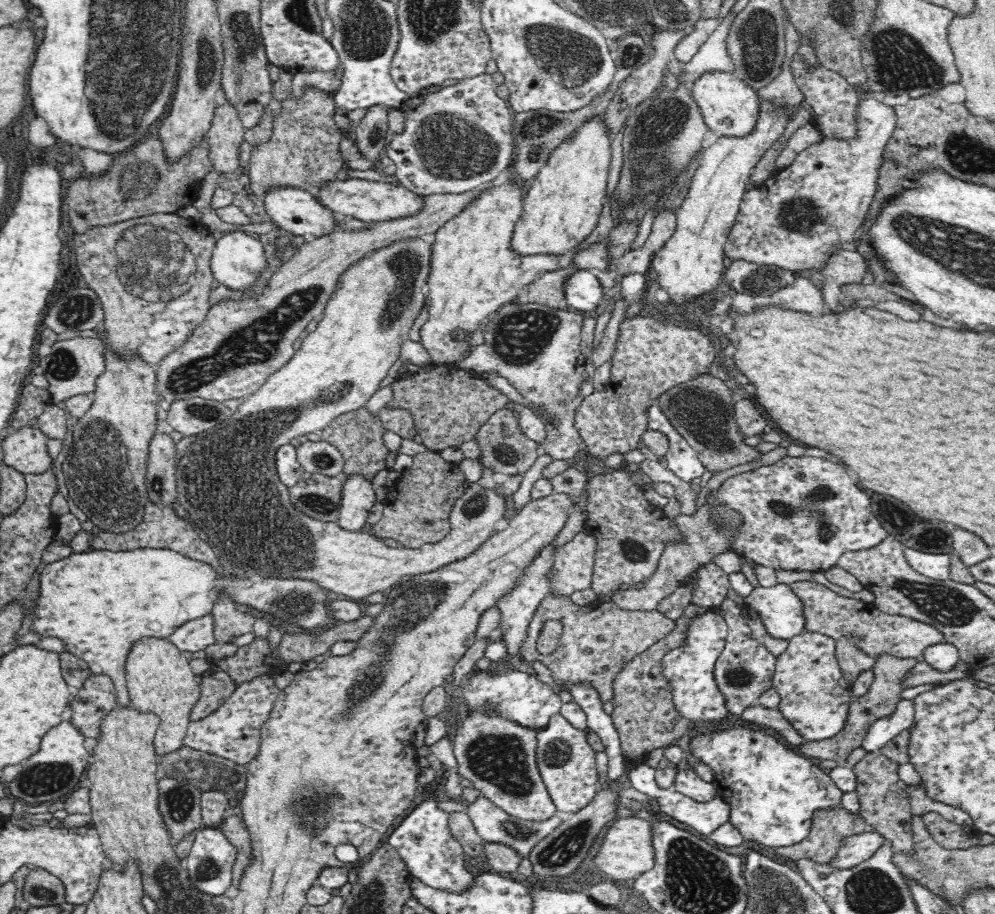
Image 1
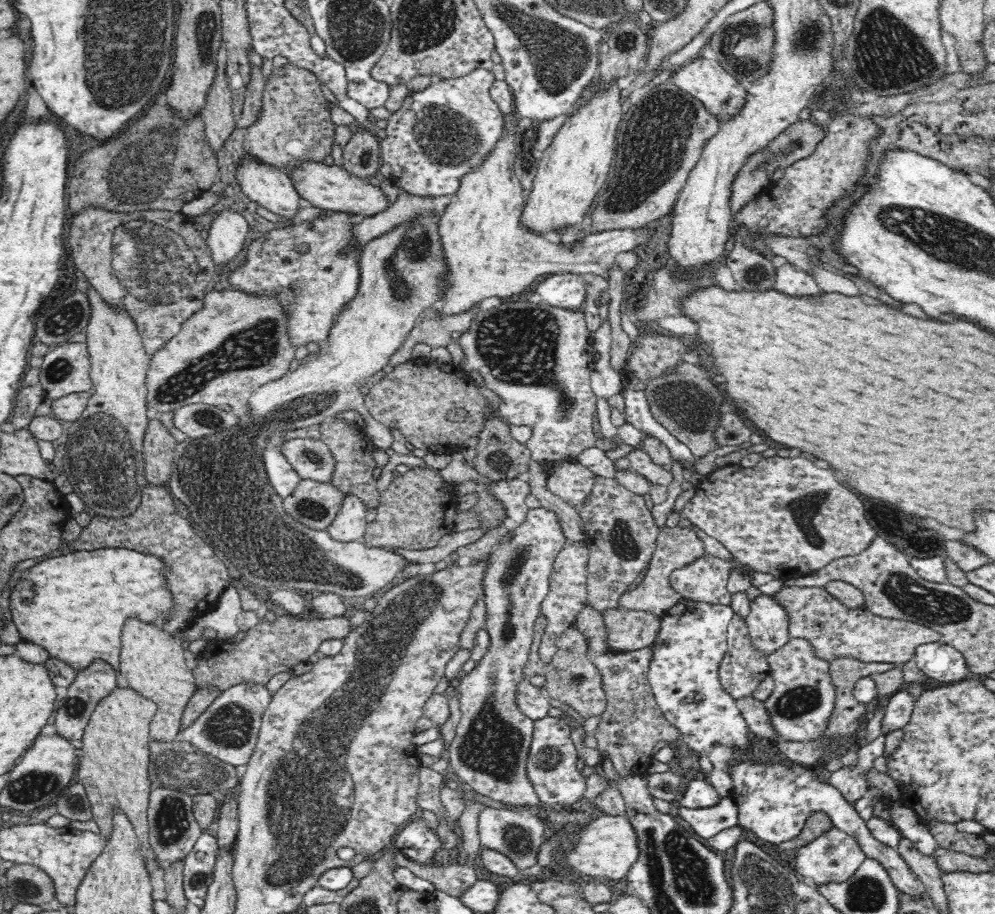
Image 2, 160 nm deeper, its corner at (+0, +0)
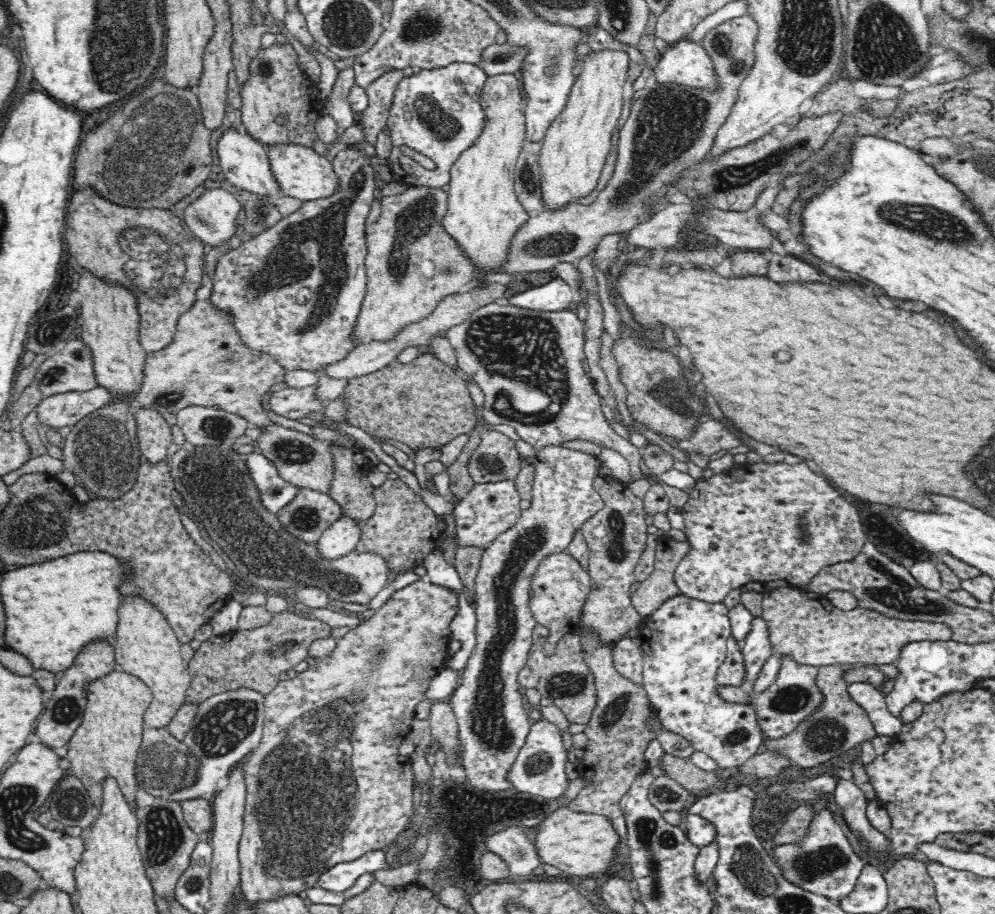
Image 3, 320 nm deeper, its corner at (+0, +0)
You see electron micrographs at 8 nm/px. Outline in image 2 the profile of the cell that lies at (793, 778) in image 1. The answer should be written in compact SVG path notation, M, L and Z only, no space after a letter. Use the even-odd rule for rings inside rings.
M740 761L728 768L734 783L730 798L736 802L739 810L739 826L744 830L752 830L758 838L780 845L792 840L804 828L804 822L812 812L822 811L830 817L834 827L854 837L860 851L866 858L874 859L886 869L888 876L899 890L911 896L918 896L925 890L924 883L907 865L897 849L876 840L867 827L866 817L860 815L854 806L830 783L820 782L810 767L795 764L791 768L784 764L762 764L762 762Z

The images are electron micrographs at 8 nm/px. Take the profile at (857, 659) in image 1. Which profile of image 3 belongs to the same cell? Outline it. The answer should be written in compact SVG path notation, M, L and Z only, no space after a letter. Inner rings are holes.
M848 664L818 668L814 683L816 683L818 691L822 693L822 702L792 732L784 734L780 738L765 737L760 752L762 751L766 755L782 755L782 757L790 759L792 764L797 764L797 767L813 767L824 764L836 756L842 756L843 753L858 744L871 742L877 732L866 711L848 694L847 684L844 683L844 677L842 677L842 670L846 670L846 668L848 668Z

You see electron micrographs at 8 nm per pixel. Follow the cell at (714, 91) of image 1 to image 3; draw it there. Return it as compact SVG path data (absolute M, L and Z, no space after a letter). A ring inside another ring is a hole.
M685 37L672 45L662 46L662 58L654 66L654 75L658 83L707 87L710 90L717 81L713 66L703 46Z

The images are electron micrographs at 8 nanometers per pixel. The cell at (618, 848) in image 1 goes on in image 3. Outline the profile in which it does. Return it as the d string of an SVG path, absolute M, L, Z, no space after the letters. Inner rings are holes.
M580 776L568 783L567 790L560 797L562 799L558 808L538 824L536 834L531 839L540 862L559 868L565 878L568 876L573 881L584 876L590 877L592 874L611 874L610 864L616 854L614 848L621 843L608 817L594 813L574 812L569 808L569 803L578 796L583 784Z

